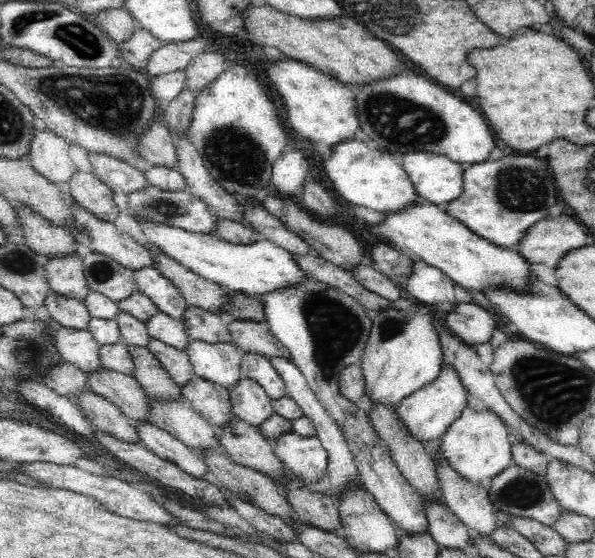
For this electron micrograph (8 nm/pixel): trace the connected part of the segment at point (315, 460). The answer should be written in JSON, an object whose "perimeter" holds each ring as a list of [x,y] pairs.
{"perimeter":[[[284,432],[276,440],[270,440],[270,445],[272,445],[272,452],[280,459],[280,462],[284,463],[284,468],[296,478],[303,481],[317,481],[322,476],[326,476],[328,453],[317,436],[298,436],[293,432]]]}

